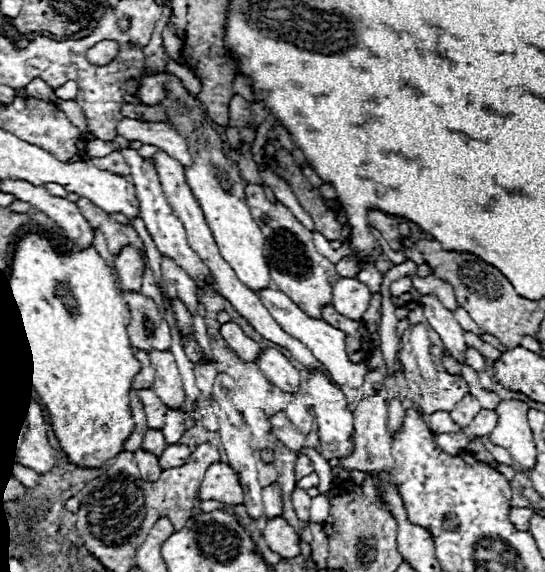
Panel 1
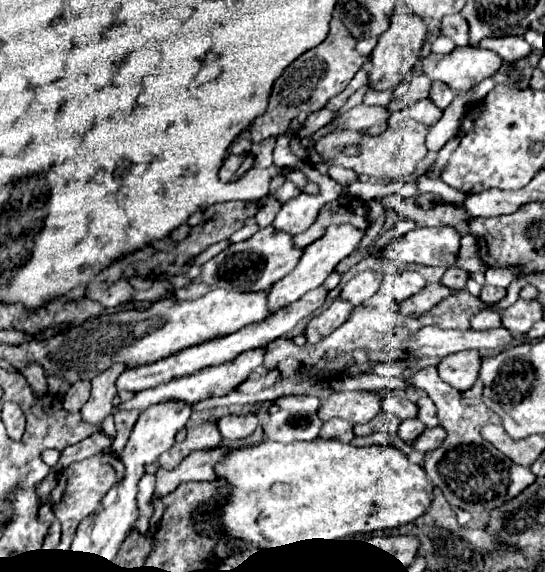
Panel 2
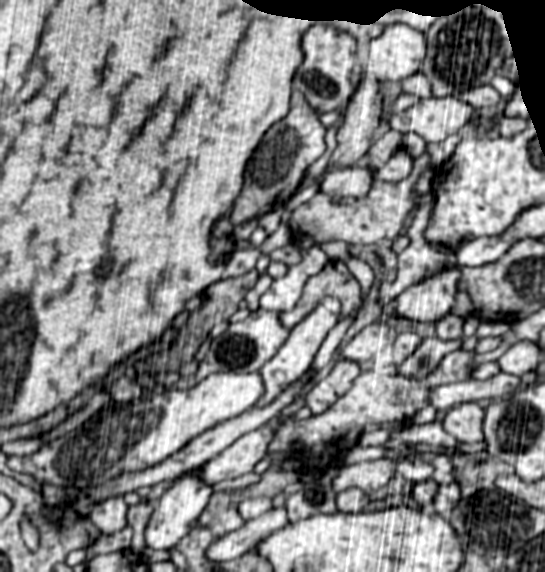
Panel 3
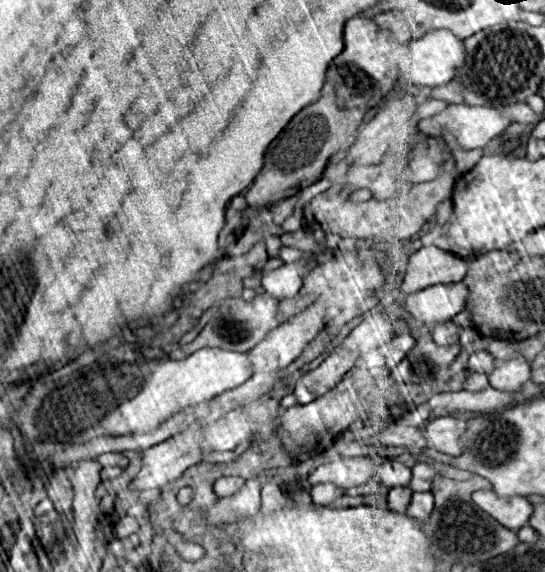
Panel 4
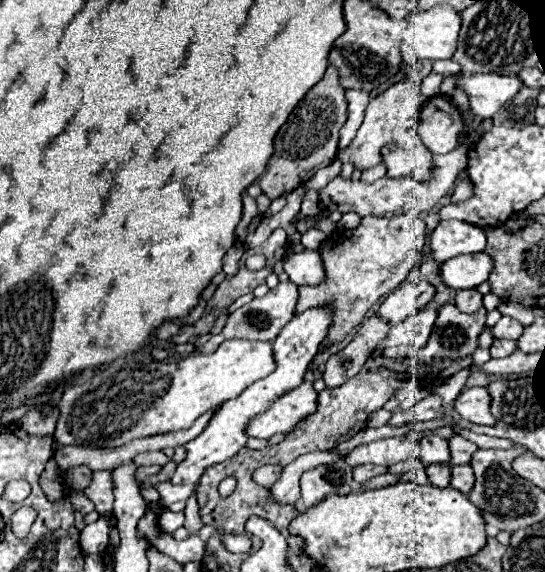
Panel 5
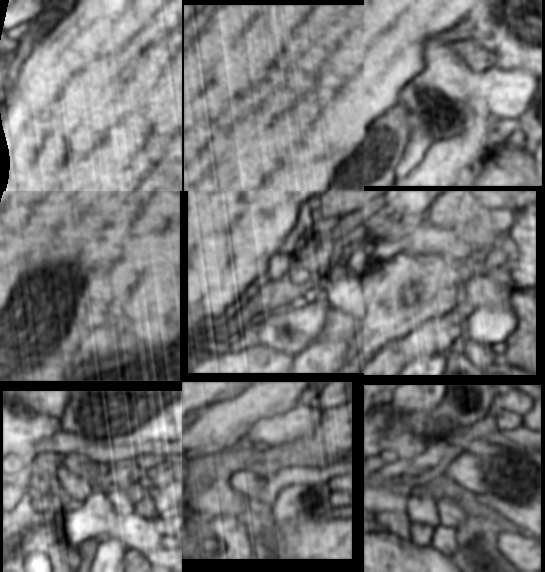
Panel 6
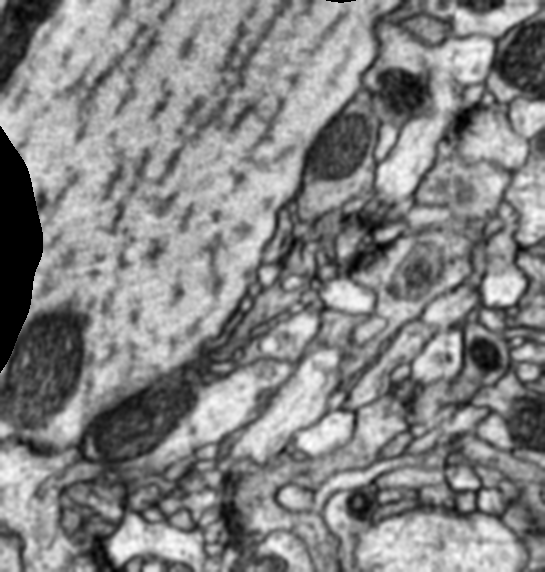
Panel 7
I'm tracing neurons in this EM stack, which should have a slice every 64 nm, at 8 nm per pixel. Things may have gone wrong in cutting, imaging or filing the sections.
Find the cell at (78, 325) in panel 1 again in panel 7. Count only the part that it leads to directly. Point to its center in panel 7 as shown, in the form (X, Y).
(429, 549)

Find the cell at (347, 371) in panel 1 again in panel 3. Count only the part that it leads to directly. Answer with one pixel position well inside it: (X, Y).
(294, 360)

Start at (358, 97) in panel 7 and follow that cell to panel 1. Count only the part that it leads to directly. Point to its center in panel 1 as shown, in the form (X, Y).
(491, 302)

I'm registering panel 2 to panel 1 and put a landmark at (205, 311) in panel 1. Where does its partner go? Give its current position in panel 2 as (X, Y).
(288, 357)

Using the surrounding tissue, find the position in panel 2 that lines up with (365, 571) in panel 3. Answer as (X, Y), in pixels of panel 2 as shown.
(340, 504)

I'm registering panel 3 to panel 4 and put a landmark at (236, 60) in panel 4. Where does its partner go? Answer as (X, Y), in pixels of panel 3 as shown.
(199, 85)

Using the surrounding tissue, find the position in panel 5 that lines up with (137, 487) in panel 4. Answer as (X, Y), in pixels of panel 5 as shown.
(177, 483)

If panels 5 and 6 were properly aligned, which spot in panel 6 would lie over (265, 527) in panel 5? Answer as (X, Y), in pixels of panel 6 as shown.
(233, 530)

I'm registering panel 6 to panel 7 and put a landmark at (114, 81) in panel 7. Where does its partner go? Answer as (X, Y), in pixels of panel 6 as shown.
(157, 54)

